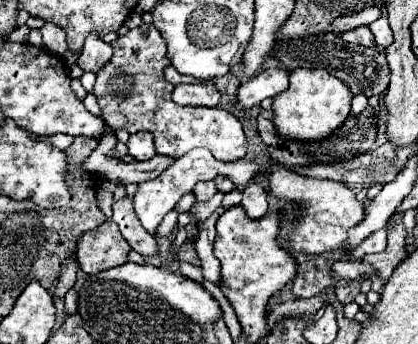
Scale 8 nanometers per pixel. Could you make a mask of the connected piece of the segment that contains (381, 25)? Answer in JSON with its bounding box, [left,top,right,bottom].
[369,16,393,48]

